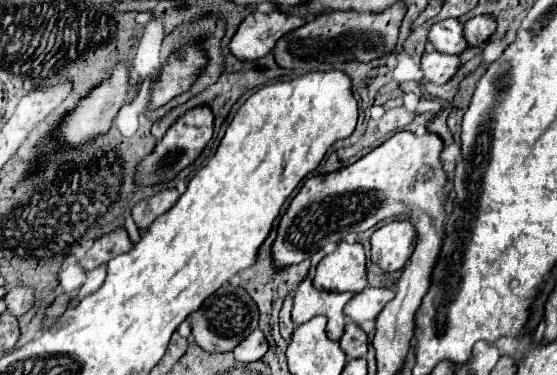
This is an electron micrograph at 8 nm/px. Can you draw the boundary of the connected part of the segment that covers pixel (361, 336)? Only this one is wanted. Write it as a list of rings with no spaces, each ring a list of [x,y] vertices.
[[[351,321],[345,325],[345,335],[341,337],[339,343],[347,359],[357,359],[367,355],[367,333]]]

